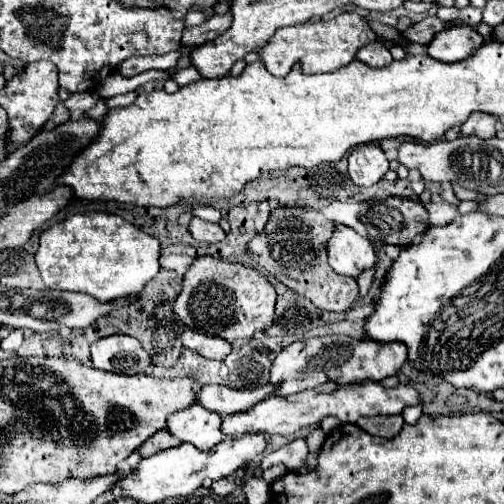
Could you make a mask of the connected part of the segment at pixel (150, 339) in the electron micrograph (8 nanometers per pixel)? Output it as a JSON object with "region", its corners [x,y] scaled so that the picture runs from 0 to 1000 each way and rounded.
{"region":[[[317,536],[313,548],[278,579],[278,595],[234,615],[222,619],[222,627],[214,623],[210,631],[194,635],[194,643],[179,643],[167,655],[143,655],[135,663],[135,671],[127,675],[127,698],[131,706],[143,706],[151,714],[171,714],[179,710],[179,683],[187,675],[198,675],[206,667],[218,663],[254,663],[278,675],[282,690],[298,702],[302,722],[306,726],[321,726],[321,730],[337,730],[349,722],[357,698],[361,698],[361,679],[357,679],[357,659],[369,651],[353,627],[341,619],[341,603],[353,587],[353,579],[361,575],[361,548],[353,548],[341,536]]]}

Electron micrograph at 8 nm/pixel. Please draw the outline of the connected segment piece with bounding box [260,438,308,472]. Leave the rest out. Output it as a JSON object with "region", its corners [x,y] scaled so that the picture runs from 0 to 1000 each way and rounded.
{"region":[[[595,869],[595,873],[583,873],[583,877],[544,893],[544,897],[528,901],[516,917],[516,929],[528,933],[544,921],[567,921],[567,929],[583,937],[583,933],[595,933],[603,925],[607,905],[611,905],[611,885],[607,885],[607,873]]]}

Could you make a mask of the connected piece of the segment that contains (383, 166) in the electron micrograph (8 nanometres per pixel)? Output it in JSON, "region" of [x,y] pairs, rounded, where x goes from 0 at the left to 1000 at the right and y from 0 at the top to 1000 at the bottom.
{"region":[[[718,286],[690,310],[690,345],[710,369],[742,369],[770,341],[770,313],[746,286]]]}

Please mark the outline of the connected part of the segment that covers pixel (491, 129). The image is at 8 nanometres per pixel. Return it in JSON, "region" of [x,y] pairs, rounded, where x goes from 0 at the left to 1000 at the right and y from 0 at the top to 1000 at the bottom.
{"region":[[[940,222],[917,250],[913,250],[913,266],[921,270],[948,270],[956,278],[968,278],[984,266],[984,242],[988,234],[956,226],[956,222]]]}

